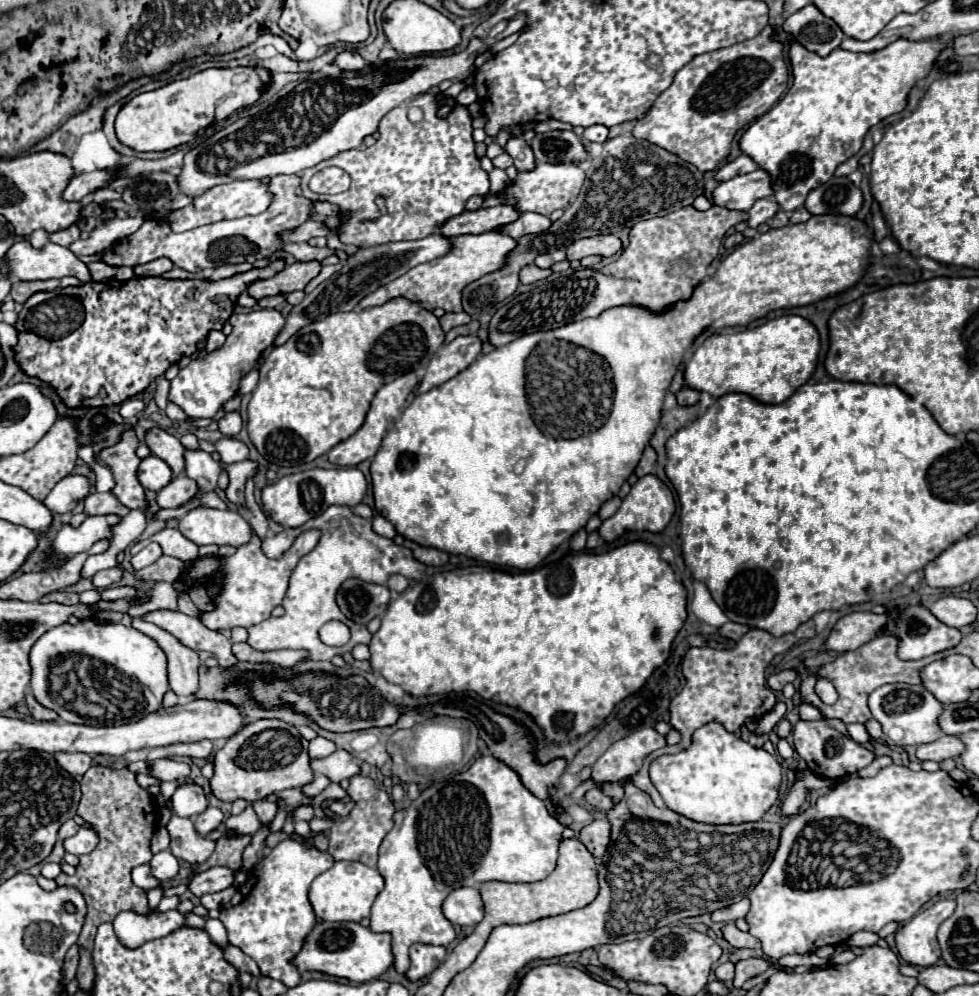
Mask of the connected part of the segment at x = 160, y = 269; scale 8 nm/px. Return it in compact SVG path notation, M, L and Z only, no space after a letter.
M157 258L143 266L135 266L135 276L163 276L171 268L173 268L173 262L169 258Z

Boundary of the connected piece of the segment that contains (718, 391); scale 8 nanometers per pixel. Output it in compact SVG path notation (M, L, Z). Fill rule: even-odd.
M781 316L753 330L711 334L699 348L695 348L691 360L685 364L683 370L685 386L697 392L707 392L713 398L739 392L751 396L761 404L781 404L809 380L809 376L817 366L817 354L819 354L819 334L815 326L801 316Z

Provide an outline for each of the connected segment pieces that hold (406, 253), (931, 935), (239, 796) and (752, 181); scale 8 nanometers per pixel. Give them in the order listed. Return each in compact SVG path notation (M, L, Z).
M431 234L431 236L427 236L423 240L415 240L415 242L389 242L383 246L371 246L367 250L357 250L353 256L347 258L345 266L339 272L335 272L329 280L321 282L311 294L305 296L305 300L301 304L293 306L291 314L285 320L283 332L275 338L275 346L285 344L303 326L307 326L315 320L323 320L329 314L335 314L337 310L339 312L355 310L365 296L373 294L377 288L397 280L409 268L425 264L425 262L435 260L435 258L441 258L443 254L449 254L451 250L453 250L453 238L447 238L443 234Z
M936 899L927 902L921 910L895 932L899 956L913 966L933 966L941 958L937 944L937 928L955 910L955 900Z
M257 720L247 724L213 756L215 774L209 780L213 794L223 802L257 802L273 792L277 794L287 788L303 788L305 784L311 784L313 770L309 766L307 744L309 742L299 730L287 722Z
M755 170L751 174L735 176L733 180L721 182L713 190L713 198L717 206L729 210L749 210L757 200L773 196L773 182L767 170Z

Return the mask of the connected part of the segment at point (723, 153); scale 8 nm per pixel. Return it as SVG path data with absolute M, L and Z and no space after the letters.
M765 26L763 32L751 40L695 56L687 66L677 72L673 84L655 100L649 114L643 120L635 122L633 136L677 154L681 160L697 166L701 172L715 172L719 164L729 158L731 144L737 132L767 114L781 100L781 96L787 92L787 80L787 44L775 38L773 26Z

